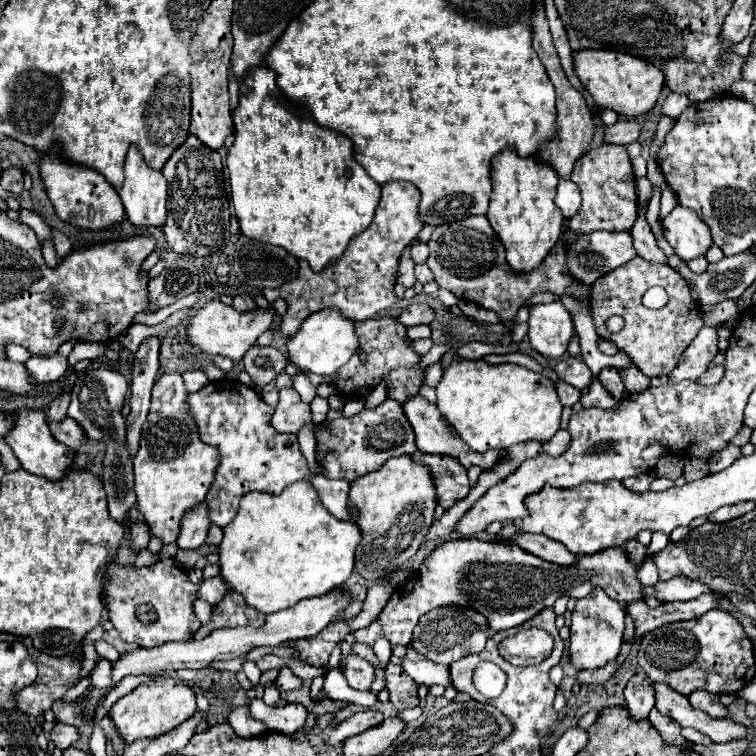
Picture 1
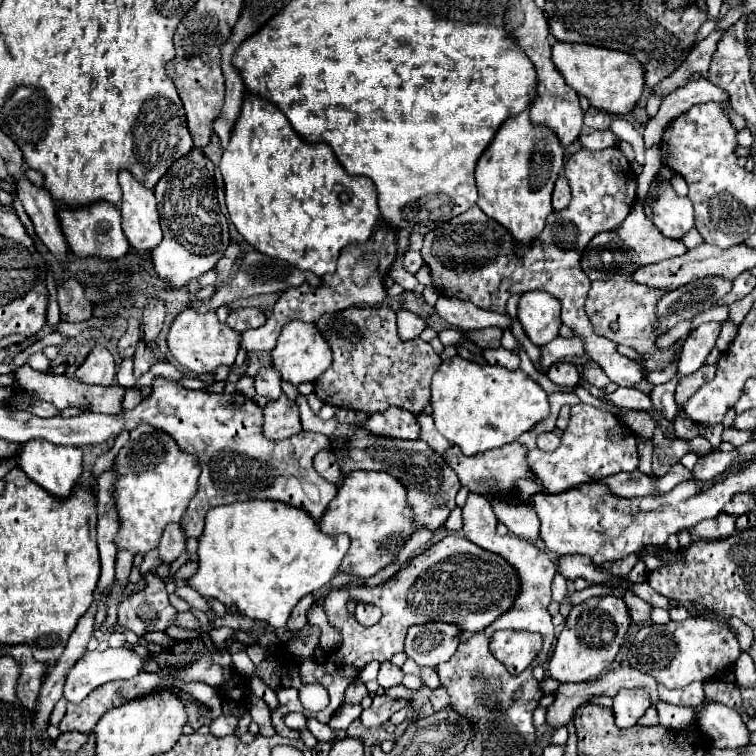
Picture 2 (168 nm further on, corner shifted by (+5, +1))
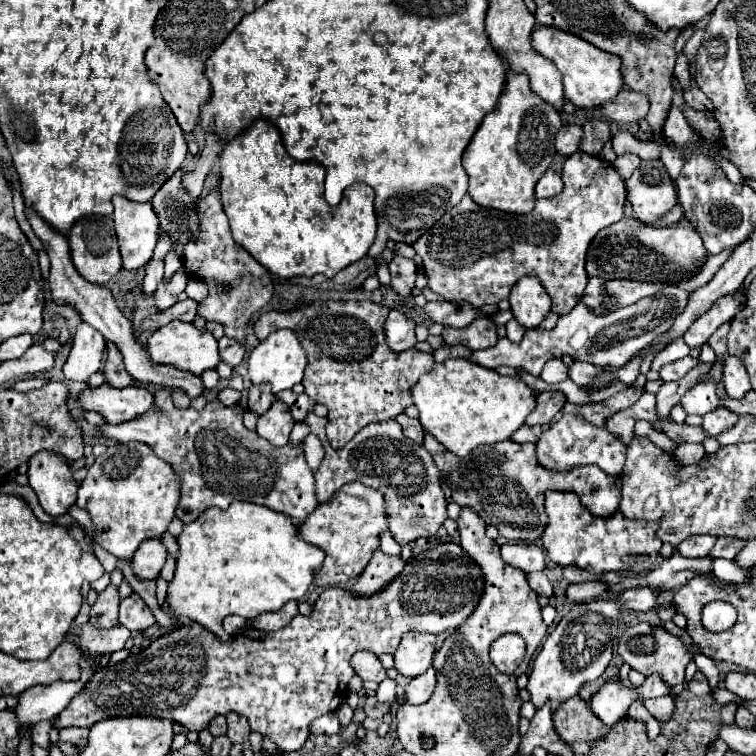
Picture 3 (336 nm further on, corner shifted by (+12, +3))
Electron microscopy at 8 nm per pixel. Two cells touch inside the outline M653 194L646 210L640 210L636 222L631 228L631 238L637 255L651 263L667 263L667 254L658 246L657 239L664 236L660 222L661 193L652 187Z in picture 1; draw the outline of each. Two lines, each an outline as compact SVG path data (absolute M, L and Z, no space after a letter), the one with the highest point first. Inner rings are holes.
M652 187L653 194L652 198L650 198L650 204L647 206L645 210L645 215L647 218L648 225L651 227L650 229L653 231L657 239L664 236L664 229L660 222L660 208L661 208L661 193L662 190L658 190L656 187Z
M640 210L631 228L631 238L637 255L651 263L667 263L667 254L658 246L657 238L648 225L645 210Z

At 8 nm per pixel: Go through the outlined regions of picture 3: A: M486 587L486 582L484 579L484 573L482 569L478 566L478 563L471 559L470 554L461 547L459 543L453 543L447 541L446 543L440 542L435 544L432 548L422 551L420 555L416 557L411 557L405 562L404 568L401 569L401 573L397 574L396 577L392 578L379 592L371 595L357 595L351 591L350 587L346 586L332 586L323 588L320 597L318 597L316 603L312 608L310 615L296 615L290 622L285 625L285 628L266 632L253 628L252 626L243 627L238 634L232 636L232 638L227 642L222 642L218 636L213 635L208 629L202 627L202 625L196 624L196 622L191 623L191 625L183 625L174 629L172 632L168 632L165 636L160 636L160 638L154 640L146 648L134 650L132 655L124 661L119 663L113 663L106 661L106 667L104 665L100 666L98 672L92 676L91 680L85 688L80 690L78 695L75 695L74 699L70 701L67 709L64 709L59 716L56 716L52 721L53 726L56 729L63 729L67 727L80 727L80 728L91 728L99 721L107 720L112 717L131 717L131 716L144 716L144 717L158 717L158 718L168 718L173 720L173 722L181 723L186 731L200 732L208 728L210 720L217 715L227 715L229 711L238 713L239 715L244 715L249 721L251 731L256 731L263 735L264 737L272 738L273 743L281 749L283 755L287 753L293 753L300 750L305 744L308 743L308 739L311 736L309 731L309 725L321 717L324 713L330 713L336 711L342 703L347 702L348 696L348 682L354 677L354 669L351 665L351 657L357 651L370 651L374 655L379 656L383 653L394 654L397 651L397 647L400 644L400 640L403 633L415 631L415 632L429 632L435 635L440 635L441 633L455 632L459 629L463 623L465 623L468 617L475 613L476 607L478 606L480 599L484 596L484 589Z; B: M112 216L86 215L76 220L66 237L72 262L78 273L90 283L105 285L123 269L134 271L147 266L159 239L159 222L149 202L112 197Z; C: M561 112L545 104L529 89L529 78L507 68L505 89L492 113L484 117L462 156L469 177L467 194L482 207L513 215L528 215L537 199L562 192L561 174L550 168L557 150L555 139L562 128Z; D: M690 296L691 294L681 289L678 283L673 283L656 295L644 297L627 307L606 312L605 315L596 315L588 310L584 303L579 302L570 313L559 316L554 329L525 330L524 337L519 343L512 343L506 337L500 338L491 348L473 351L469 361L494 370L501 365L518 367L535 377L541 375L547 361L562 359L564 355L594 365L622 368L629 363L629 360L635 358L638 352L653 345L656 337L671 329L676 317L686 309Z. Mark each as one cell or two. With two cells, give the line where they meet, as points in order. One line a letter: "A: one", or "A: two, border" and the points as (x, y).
A: one
B: two, border (111, 216), (117, 241), (123, 266)
C: two, border (550, 168), (535, 183), (534, 194), (537, 198)
D: one

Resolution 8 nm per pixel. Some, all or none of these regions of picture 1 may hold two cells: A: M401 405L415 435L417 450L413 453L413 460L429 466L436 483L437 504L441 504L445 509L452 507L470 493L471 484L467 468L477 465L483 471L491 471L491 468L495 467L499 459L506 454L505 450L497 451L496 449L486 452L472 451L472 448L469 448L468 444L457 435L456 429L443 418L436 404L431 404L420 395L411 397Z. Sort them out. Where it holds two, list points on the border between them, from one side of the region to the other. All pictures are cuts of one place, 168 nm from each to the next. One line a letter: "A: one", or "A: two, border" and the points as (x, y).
A: two, border (417, 449), (427, 453), (450, 455), (457, 459), (466, 469)

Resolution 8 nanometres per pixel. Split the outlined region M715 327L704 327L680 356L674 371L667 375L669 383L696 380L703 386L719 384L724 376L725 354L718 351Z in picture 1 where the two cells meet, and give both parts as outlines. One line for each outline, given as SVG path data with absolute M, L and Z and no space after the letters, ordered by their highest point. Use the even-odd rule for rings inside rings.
M704 327L680 356L674 371L667 375L669 383L682 380L696 380L708 370L710 363L718 354L718 336L715 327Z
M718 352L716 354L714 360L710 363L710 367L700 378L696 379L696 382L698 384L701 384L703 386L711 386L719 384L719 382L722 380L724 376L724 361L725 361L725 354L722 352Z

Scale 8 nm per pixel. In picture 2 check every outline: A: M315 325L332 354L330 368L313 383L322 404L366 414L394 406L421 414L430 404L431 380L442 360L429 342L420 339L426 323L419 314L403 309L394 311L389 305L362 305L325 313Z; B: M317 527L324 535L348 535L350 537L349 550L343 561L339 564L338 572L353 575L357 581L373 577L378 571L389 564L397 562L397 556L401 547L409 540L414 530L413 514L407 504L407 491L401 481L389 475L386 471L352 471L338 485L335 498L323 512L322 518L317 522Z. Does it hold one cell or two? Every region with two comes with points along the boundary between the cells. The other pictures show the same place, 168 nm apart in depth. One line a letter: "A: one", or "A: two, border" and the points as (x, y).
A: two, border (395, 311), (397, 334), (403, 340), (419, 338)
B: one

